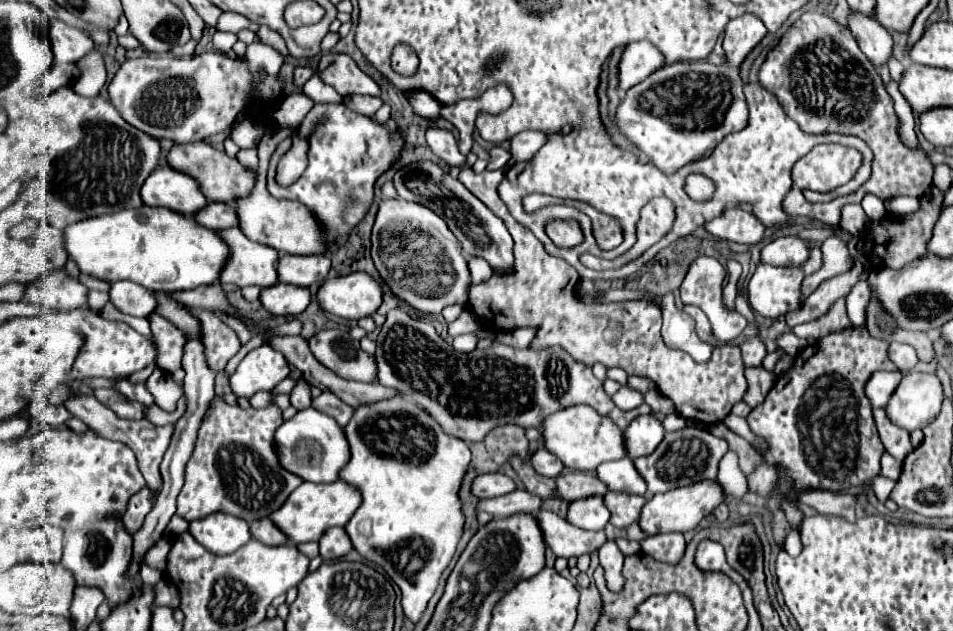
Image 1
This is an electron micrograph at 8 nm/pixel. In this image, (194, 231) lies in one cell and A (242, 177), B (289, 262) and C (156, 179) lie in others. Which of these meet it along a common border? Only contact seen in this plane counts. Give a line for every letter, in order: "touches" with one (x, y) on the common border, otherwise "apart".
A: apart
B: apart
C: touches (169, 209)

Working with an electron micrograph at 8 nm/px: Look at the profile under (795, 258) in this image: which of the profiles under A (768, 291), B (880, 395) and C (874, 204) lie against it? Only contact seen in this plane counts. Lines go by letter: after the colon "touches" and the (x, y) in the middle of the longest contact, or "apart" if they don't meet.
A: touches (780, 266)
B: apart
C: apart

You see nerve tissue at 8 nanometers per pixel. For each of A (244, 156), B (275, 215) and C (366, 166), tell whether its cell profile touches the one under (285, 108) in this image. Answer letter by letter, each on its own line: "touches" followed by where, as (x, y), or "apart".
A: apart
B: touches (284, 127)
C: touches (305, 115)

